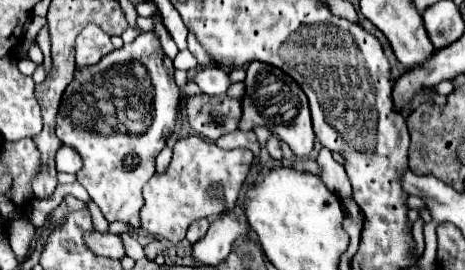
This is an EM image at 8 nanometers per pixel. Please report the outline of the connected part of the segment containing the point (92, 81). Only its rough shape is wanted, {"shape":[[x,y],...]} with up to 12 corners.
{"shape":[[157,35],[77,69],[57,137],[103,217],[139,227],[175,129]]}

